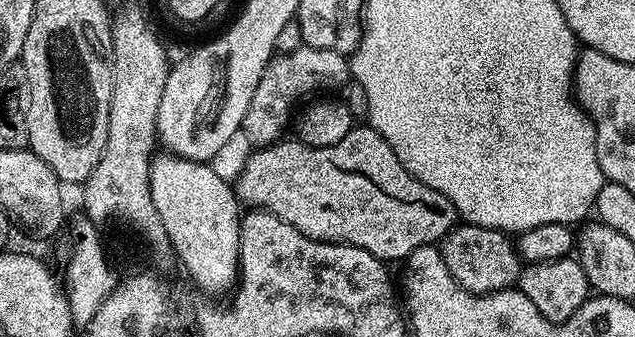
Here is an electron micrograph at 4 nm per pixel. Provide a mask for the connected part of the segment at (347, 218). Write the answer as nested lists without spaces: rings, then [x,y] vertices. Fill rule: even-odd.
[[[354,127],[350,133],[343,135],[343,139],[339,143],[335,143],[331,147],[311,147],[296,139],[285,140],[281,139],[272,145],[258,148],[246,159],[245,170],[238,175],[237,181],[235,180],[235,192],[238,202],[242,206],[266,209],[267,212],[274,213],[276,217],[283,219],[283,223],[291,223],[291,227],[295,227],[295,231],[299,231],[311,239],[332,241],[338,245],[354,245],[363,251],[371,251],[371,255],[375,255],[379,260],[386,263],[392,263],[392,261],[397,260],[397,262],[400,262],[402,259],[409,257],[411,251],[415,251],[424,245],[437,245],[458,224],[459,218],[456,207],[439,191],[427,187],[422,181],[411,176],[403,167],[400,159],[395,155],[395,151],[381,138],[380,133],[376,129]]]

